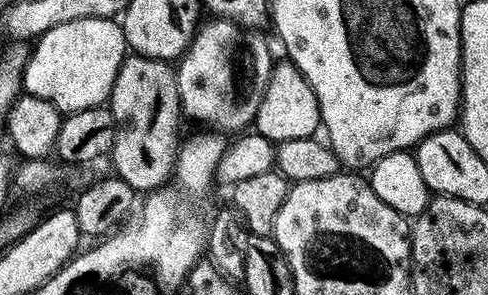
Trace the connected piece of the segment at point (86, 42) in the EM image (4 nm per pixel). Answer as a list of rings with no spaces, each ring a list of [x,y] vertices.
[[[80,18],[67,24],[52,26],[49,31],[36,39],[23,75],[23,90],[37,98],[47,100],[62,112],[72,112],[108,103],[109,93],[113,91],[115,76],[121,61],[127,57],[125,32],[120,21],[111,18]]]

